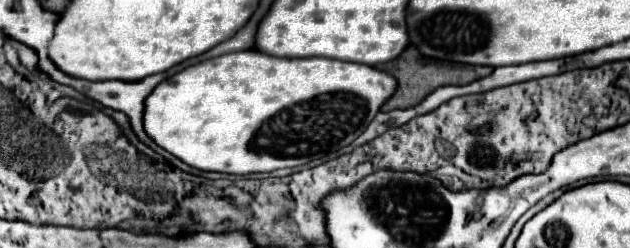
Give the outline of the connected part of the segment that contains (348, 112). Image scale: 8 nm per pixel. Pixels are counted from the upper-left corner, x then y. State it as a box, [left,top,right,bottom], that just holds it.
[145,48,397,176]

